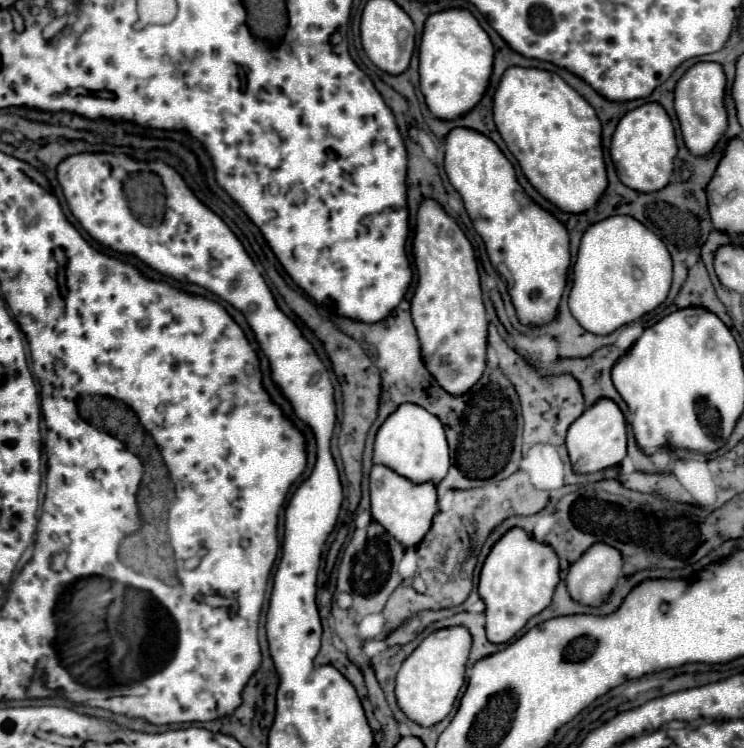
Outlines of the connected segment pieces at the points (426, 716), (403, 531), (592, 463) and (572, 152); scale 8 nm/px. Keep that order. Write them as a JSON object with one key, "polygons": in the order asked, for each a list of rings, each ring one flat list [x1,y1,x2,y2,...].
{"polygons":[[[451,626,431,632,409,656,407,662,403,662,395,694,399,708,417,724,421,726,433,726,441,722,453,708,459,690,465,682,465,664,471,648,471,634,465,626]],[[375,464,371,470,371,514,373,520,385,526,385,530,395,536,403,546,417,546,427,530,431,528,431,518,437,512,437,486,433,482,415,484,395,470]],[[601,398,595,406,589,406,567,430,567,450,575,472,597,472,609,466,621,464,627,450,627,428,619,406,609,398]],[[521,66,505,70,493,94,493,120,501,138,505,140,513,156,519,160,527,180,547,200,551,200,561,210,573,214,585,212,595,206,595,202,607,188,605,162,601,152,601,122,591,104,587,104,585,98,579,96,559,74]]]}

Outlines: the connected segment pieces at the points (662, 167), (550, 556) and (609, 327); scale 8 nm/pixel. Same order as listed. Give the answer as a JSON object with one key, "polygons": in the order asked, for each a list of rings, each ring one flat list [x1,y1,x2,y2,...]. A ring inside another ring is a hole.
{"polygons":[[[647,102,631,112,627,112,611,138,611,158,615,162,619,180,639,192,655,192,661,190,673,172,673,158,677,154,675,132,671,118,659,102]],[[515,526,507,530,491,548,479,576,479,596,485,602,485,628,489,642,511,640,531,616,549,606,559,582,559,556,551,546,537,542,527,530]],[[615,216,589,226,581,238,573,266,569,308,575,320,593,334,611,334,619,326,657,308,669,294,671,256,661,238,655,238,643,222]]]}

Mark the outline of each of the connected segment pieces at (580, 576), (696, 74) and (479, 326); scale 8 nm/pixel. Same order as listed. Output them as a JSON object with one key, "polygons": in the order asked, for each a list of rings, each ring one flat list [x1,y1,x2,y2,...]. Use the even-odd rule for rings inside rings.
{"polygons":[[[595,542,595,546,569,568,567,588,571,598,587,606,599,606,615,588,621,566,623,560,619,550,605,542]],[[697,62,693,64,677,82,675,86,675,112,681,124,683,140,691,154,701,156,713,150,717,140,727,128,727,114,725,114,725,74,721,64,717,62]],[[433,198,423,200,417,210,413,256,419,280,411,300,411,316,419,328,425,366,449,394,461,396,485,370,487,318,473,248,457,222]]]}

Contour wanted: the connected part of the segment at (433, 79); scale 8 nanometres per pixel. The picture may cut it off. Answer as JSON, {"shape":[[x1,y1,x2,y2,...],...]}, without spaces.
{"shape":[[449,8,425,20,419,44,421,92,433,116,457,118,469,112,485,94,493,70,493,44,477,18,465,8]]}

